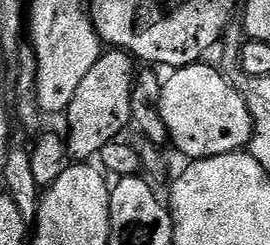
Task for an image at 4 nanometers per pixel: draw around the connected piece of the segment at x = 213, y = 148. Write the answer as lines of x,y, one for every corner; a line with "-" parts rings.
200,61
189,65
188,67
177,67
170,72
171,75
168,79
164,78
162,80
163,88
161,89
161,101
159,102
159,112
161,117
165,121
165,129
169,129
169,137
171,138
170,146
172,148
176,147
183,155
188,155
186,158
188,160
194,161
197,159
208,159
209,157
217,157
218,155
228,155
234,151
244,150
251,142
251,132
253,130
251,125
251,114
249,113
249,105
245,101
242,90
238,86
234,87
221,72
215,67
210,67
207,61

